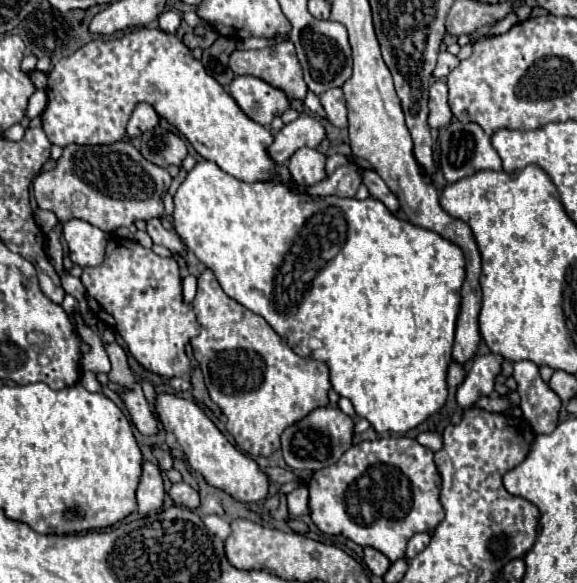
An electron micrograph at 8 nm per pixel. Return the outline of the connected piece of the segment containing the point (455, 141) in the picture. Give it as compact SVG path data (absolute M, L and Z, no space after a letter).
M452 122L440 138L440 168L444 172L444 178L448 180L448 184L472 176L478 170L500 170L502 168L502 160L498 156L498 152L494 150L490 136L474 122Z

